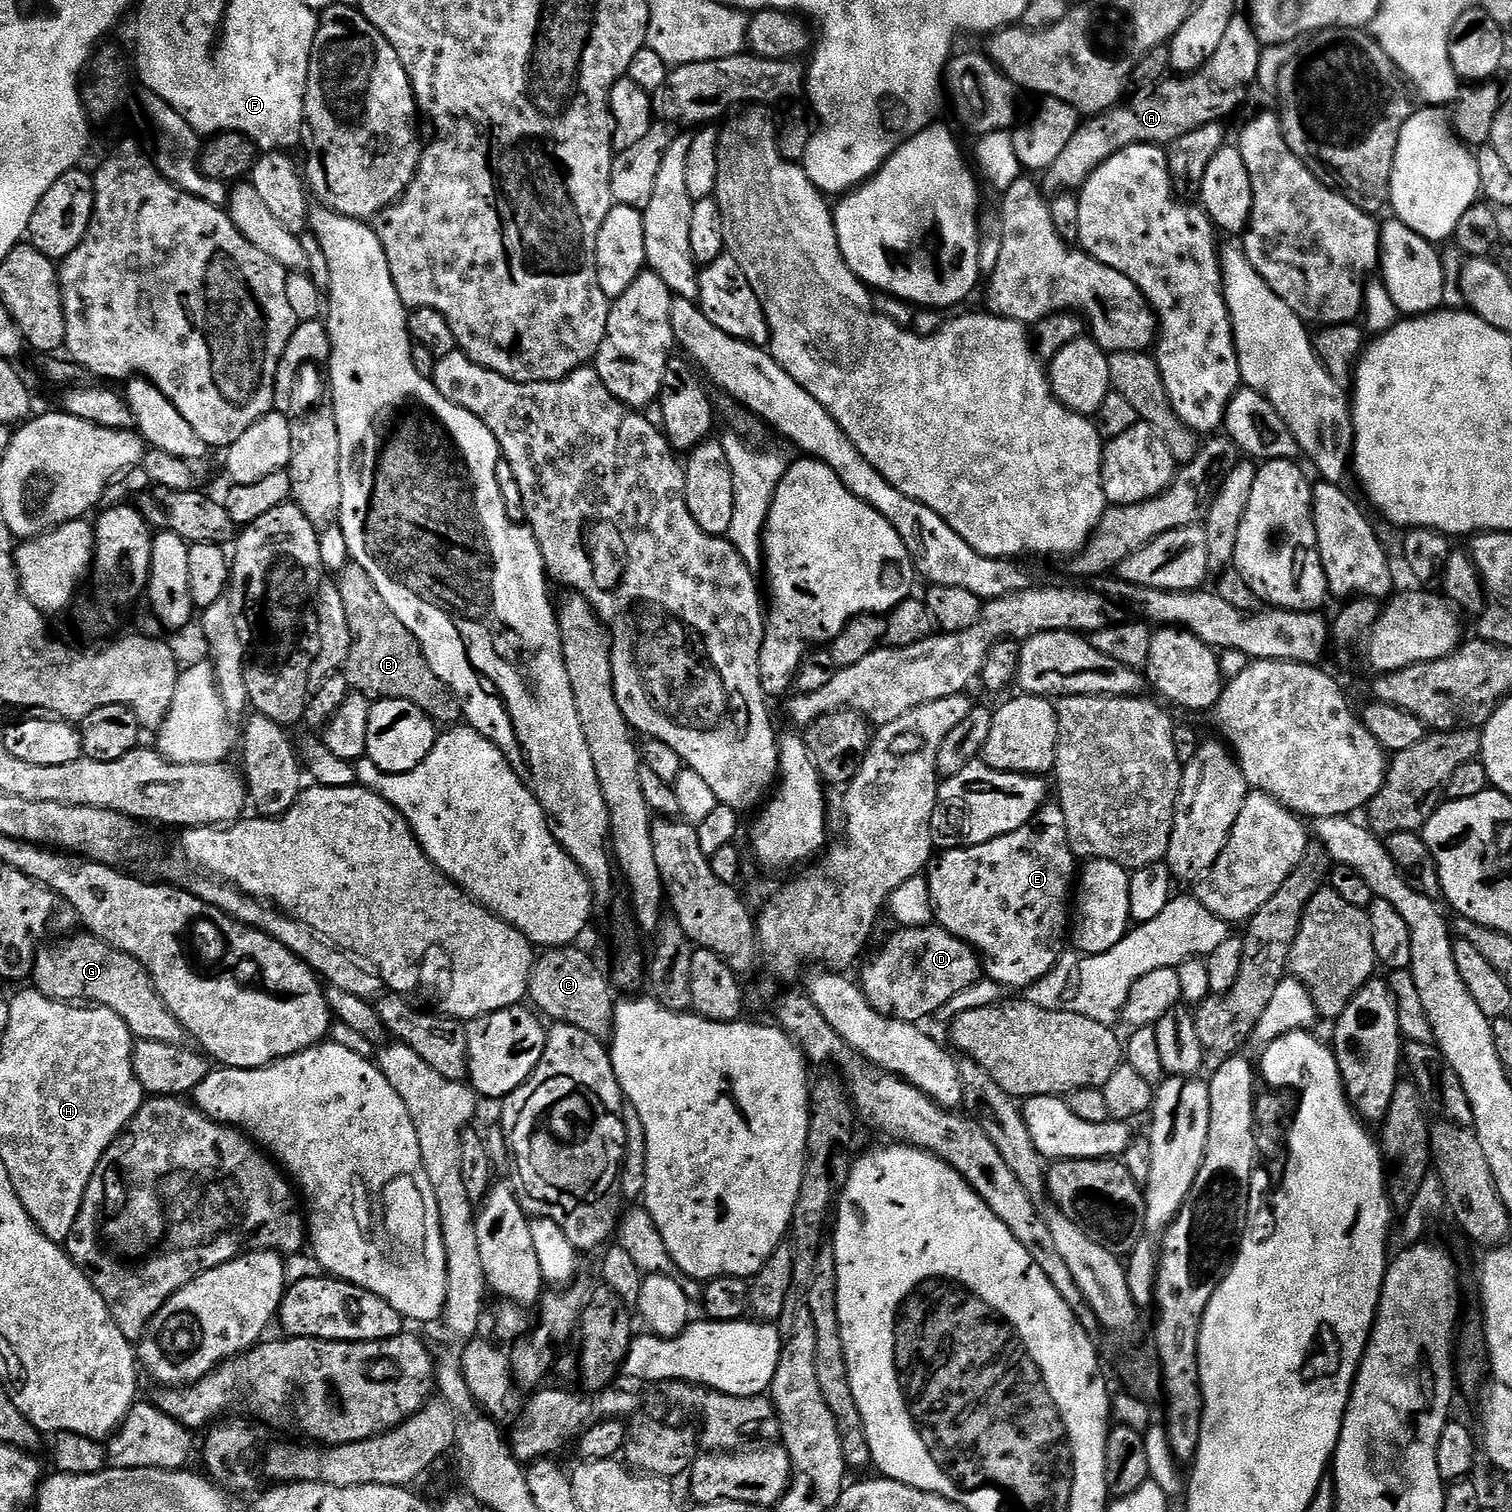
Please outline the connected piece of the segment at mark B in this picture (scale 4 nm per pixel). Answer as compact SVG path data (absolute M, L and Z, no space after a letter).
M349 561L347 567L339 573L338 586L352 634L351 648L342 669L349 689L373 702L411 702L441 725L455 725L462 716L460 703L442 680L430 670L420 644L386 606L386 602L382 601L382 596L378 594L366 570L358 566L356 561Z

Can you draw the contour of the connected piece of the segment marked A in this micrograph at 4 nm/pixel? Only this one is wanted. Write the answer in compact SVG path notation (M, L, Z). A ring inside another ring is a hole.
M1243 14L1233 16L1218 50L1214 50L1212 57L1197 72L1179 78L1165 78L1153 88L1137 91L1132 101L1129 99L1108 112L1085 119L1062 154L1055 159L1054 166L1048 168L1046 179L1049 186L1052 190L1079 190L1102 161L1118 150L1126 150L1126 146L1167 146L1182 138L1182 134L1190 134L1190 130L1223 121L1223 116L1235 110L1247 94L1248 87L1255 82L1260 72L1260 51L1262 45L1251 19Z

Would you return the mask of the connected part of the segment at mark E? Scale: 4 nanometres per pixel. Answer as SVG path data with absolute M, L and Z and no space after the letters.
M1046 802L1029 824L1010 834L1002 834L973 848L941 851L926 872L932 915L939 927L976 949L987 979L1001 986L1009 984L1012 988L1023 989L1033 980L1048 976L1065 951L1065 936L1070 928L1070 897L1077 872L1078 860L1068 845L1066 814L1059 803Z

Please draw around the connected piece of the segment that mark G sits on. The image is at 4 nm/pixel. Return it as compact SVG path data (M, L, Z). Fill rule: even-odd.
M76 935L60 938L64 940L49 939L37 948L30 977L31 983L36 983L33 984L35 991L46 994L46 998L114 1010L114 1014L126 1022L136 1040L184 1044L186 1033L183 1026L174 1014L170 1014L166 1002L162 1002L146 969L130 954L111 948L96 936Z

